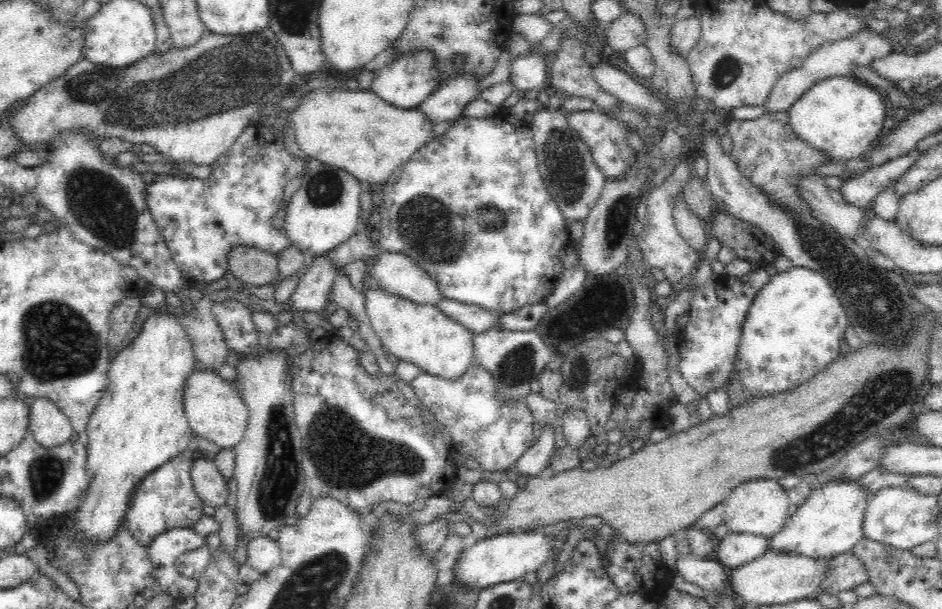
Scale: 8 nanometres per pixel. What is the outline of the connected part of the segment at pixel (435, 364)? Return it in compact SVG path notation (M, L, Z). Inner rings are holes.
M370 284L366 285L363 294L366 298L366 314L369 322L393 360L414 363L419 370L446 380L460 379L473 366L473 336L475 334L460 323L448 318L436 306L415 304L402 297L390 295L390 293L378 289L378 286Z

